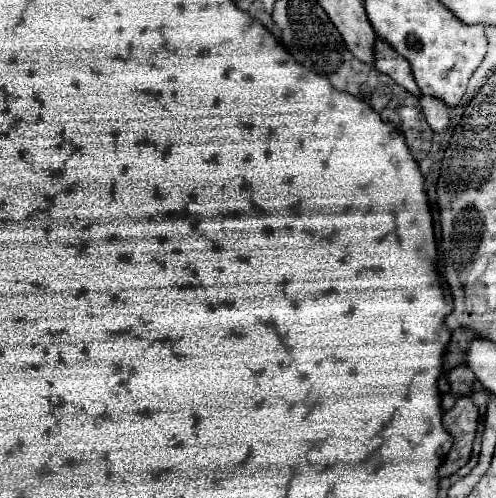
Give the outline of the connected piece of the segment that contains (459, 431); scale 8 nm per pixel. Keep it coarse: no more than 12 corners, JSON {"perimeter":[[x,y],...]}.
{"perimeter":[[459,397],[443,415],[455,439],[439,477],[469,461],[479,411],[471,397]]}

